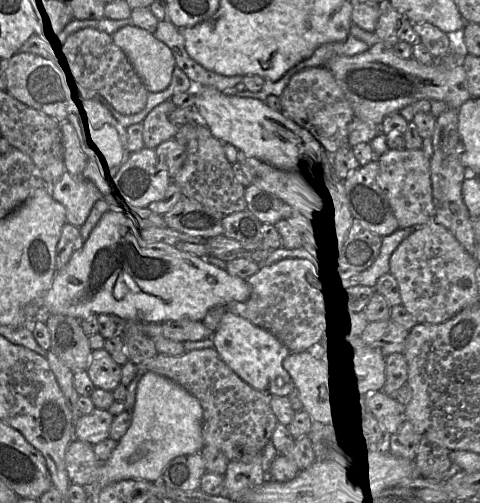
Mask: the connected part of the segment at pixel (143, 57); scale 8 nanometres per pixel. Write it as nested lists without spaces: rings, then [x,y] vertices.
[[[135,25],[119,29],[112,35],[114,43],[125,53],[135,72],[150,93],[165,90],[172,79],[176,62],[171,49],[150,33]]]

